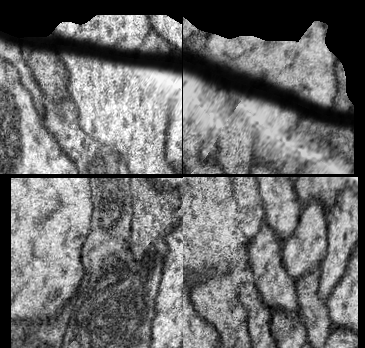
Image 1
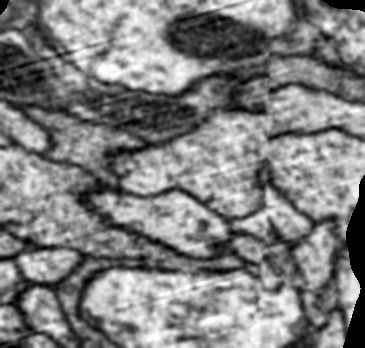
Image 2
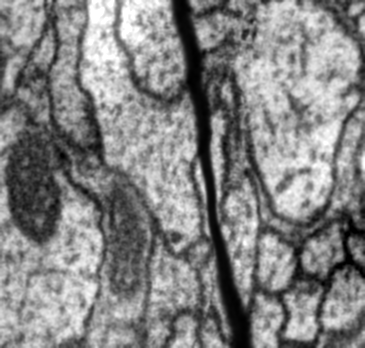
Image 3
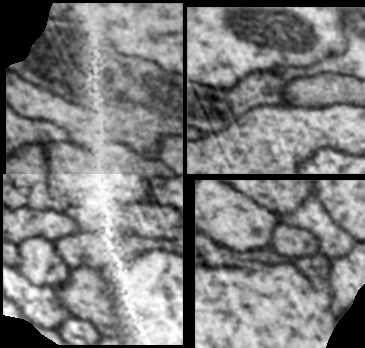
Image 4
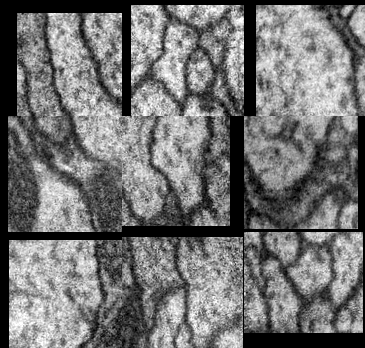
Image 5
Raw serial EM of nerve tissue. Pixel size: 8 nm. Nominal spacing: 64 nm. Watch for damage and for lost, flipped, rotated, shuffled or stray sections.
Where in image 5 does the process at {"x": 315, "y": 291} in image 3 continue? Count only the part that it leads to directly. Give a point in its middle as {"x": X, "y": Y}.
{"x": 313, "y": 276}

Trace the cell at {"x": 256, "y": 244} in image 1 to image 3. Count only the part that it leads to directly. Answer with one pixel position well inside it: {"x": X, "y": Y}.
{"x": 267, "y": 313}

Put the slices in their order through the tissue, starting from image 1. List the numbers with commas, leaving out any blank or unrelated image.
1, 4, 5, 2, 3

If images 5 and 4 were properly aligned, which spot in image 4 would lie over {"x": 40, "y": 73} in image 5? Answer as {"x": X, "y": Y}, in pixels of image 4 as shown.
{"x": 358, "y": 94}

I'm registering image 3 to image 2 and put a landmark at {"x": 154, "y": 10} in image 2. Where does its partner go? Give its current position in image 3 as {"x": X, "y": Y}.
{"x": 18, "y": 240}

